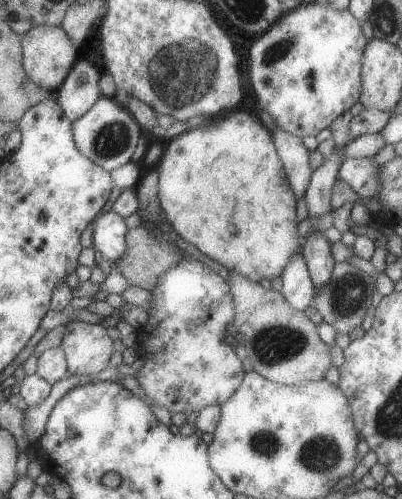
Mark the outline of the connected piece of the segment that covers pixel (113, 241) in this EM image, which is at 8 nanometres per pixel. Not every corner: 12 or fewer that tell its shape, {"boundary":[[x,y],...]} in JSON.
{"boundary":[[110,209],[90,225],[93,249],[111,264],[124,255],[123,218]]}

